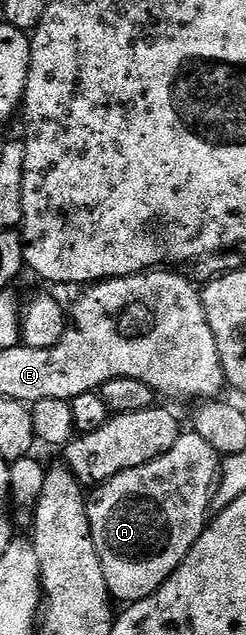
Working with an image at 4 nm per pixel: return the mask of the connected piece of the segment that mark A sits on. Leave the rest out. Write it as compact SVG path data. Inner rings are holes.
M187 431L155 461L132 467L93 490L86 506L90 538L96 543L100 567L104 567L104 583L108 583L108 591L115 602L133 603L151 597L178 570L207 527L212 513L214 486L218 484L219 476L220 455L212 443L200 439L196 432Z

